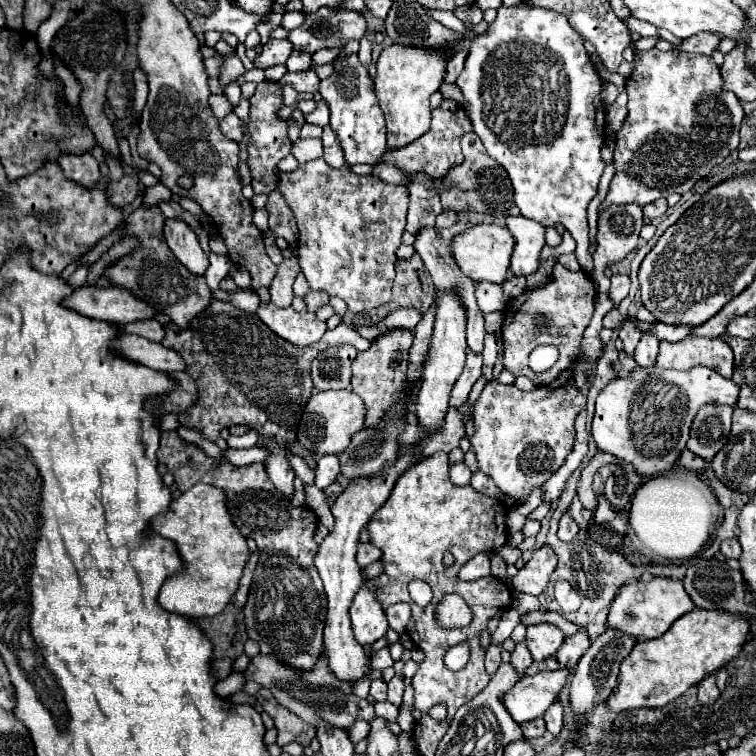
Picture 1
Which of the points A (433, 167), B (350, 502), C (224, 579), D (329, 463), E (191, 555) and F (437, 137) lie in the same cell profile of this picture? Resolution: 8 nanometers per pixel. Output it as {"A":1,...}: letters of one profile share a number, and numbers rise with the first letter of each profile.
{"A":1,"B":2,"C":3,"D":4,"E":3,"F":1}

